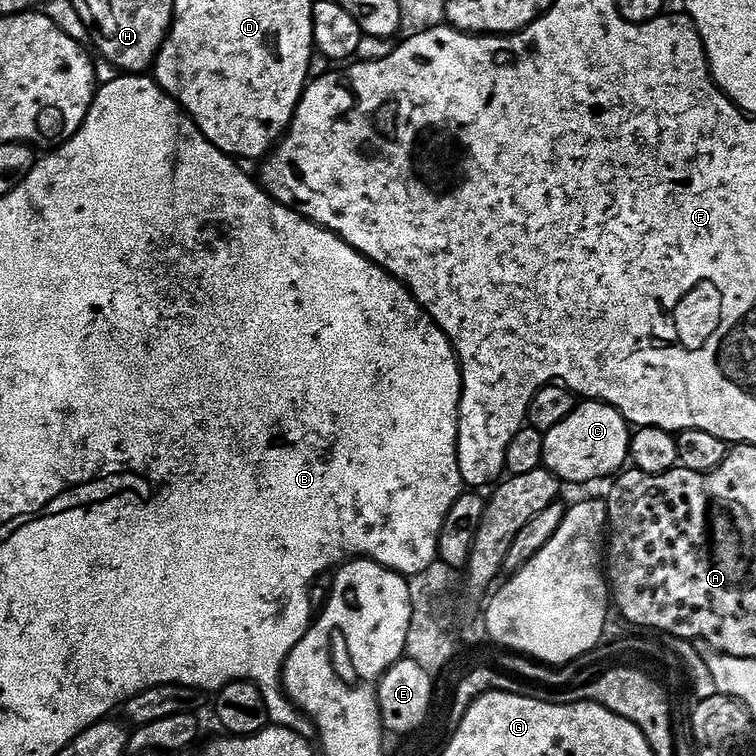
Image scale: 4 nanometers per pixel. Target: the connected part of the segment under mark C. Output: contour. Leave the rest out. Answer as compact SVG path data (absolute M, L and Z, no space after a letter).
M581 399L562 422L550 426L544 433L543 467L549 468L557 480L569 480L572 484L611 477L625 467L629 435L630 425L617 408L600 400Z

